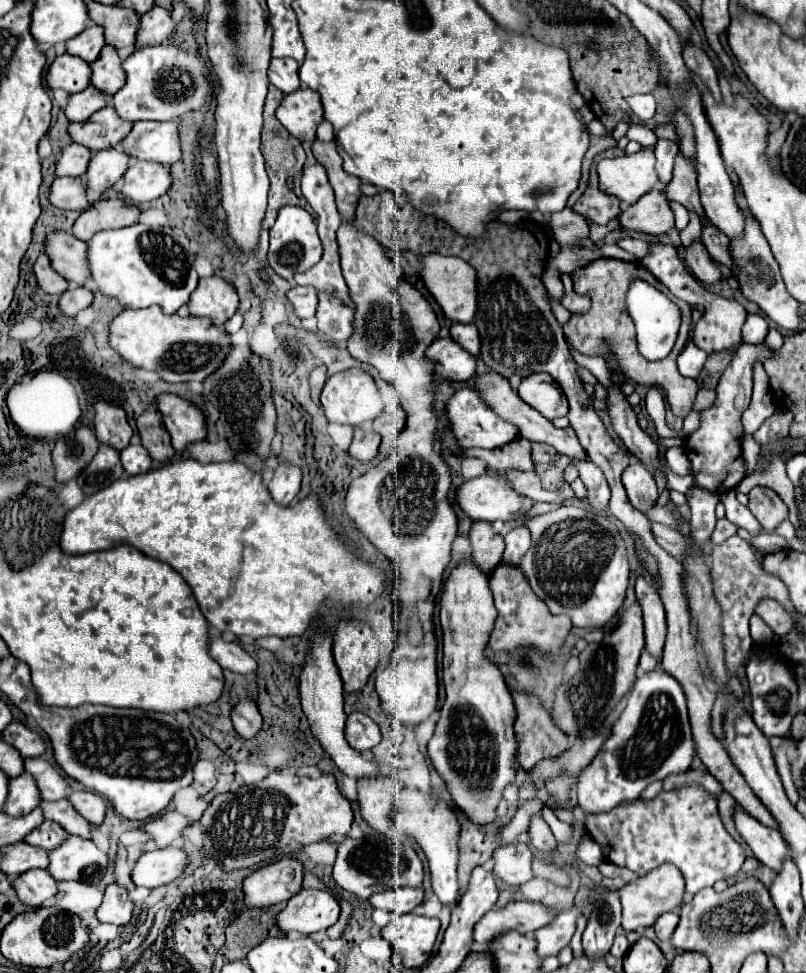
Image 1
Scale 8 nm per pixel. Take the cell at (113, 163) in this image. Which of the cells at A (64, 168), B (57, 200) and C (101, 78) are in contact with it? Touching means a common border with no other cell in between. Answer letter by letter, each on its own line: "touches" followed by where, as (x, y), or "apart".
A: touches (87, 165)
B: touches (86, 185)
C: apart

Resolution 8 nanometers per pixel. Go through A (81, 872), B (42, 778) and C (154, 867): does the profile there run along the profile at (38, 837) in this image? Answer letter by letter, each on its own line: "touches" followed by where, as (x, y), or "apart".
A: touches (59, 845)
B: apart
C: apart

